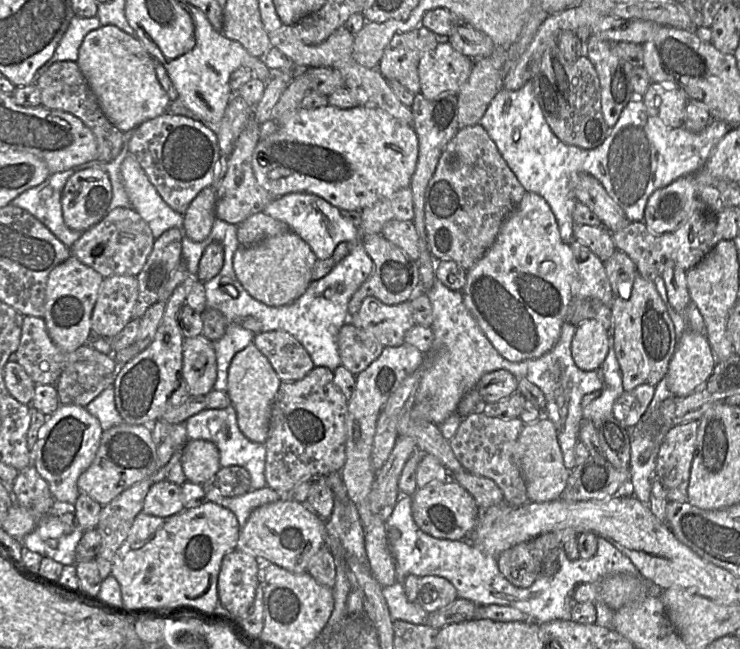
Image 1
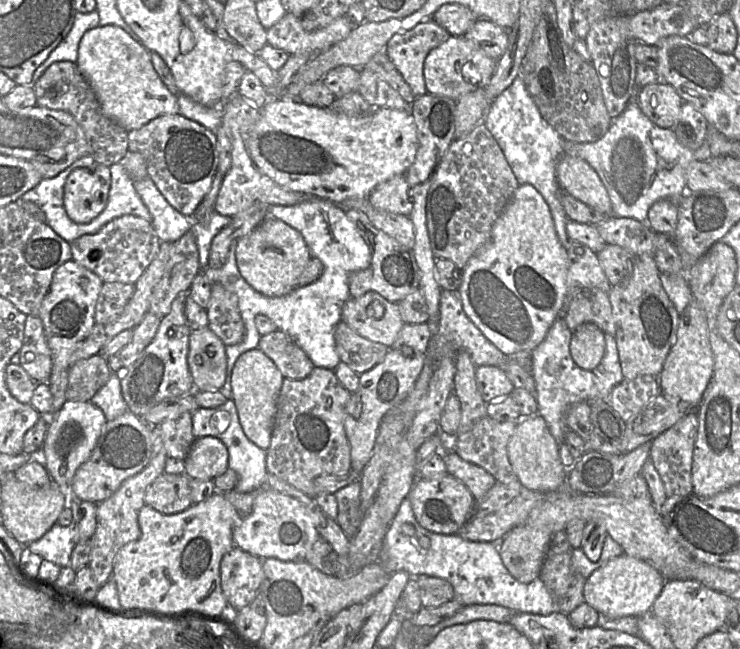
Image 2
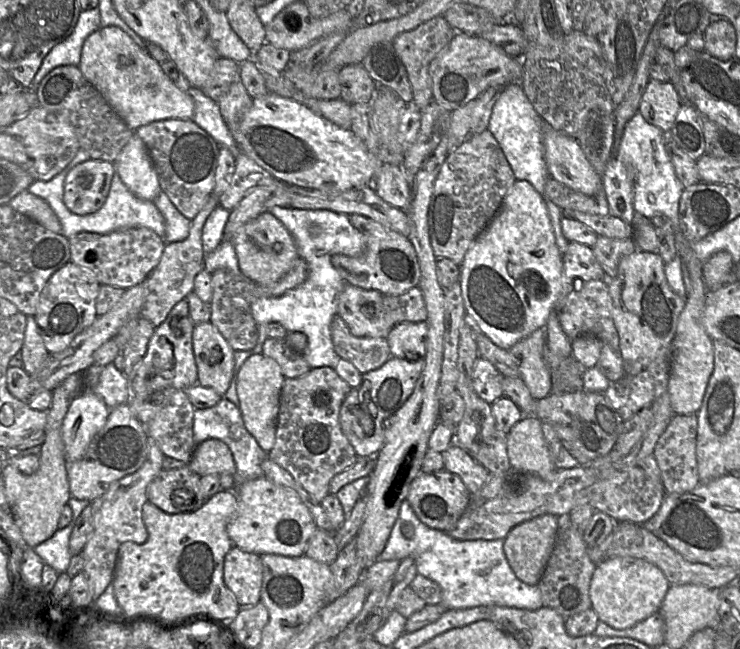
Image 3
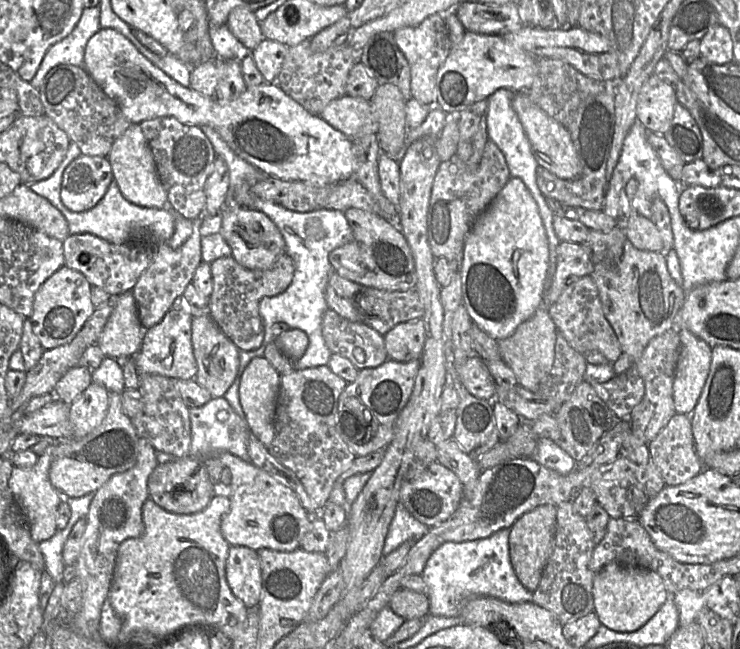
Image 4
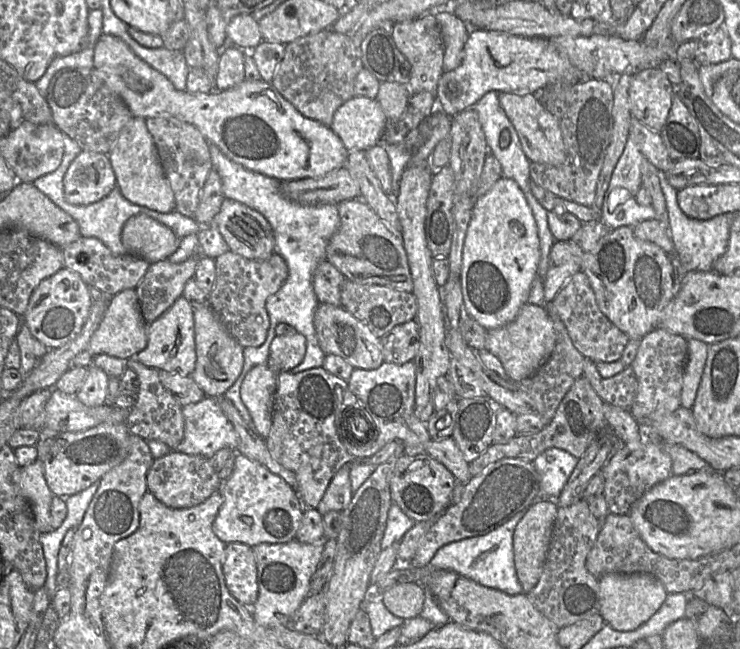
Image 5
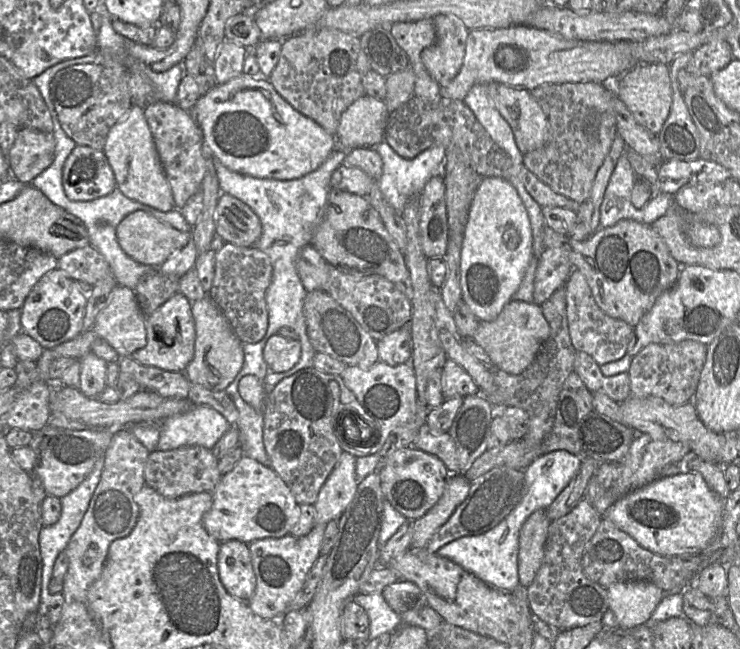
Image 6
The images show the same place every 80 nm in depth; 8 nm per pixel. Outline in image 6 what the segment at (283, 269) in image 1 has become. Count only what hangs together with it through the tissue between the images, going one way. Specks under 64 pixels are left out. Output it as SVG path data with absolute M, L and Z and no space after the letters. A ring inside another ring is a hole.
M222 193L216 207L216 233L238 247L254 247L262 234L257 214L244 202Z

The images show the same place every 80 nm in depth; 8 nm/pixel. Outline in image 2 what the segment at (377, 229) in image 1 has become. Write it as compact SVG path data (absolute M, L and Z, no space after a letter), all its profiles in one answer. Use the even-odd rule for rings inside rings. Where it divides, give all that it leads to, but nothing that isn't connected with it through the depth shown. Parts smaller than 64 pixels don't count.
M396 175L378 184L368 198L375 208L393 214L409 216L412 211L410 190L405 175Z

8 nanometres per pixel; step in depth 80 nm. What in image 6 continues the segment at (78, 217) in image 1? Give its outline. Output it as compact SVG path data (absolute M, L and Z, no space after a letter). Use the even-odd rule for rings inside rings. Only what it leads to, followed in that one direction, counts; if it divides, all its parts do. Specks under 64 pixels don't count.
M76 145L67 157L62 184L71 201L91 201L104 197L117 187L114 172L103 151Z

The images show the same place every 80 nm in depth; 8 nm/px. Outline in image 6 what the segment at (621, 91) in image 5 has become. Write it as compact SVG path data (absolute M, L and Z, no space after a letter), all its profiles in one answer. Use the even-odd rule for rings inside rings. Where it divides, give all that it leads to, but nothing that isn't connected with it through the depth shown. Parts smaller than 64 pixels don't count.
M617 132L611 149L596 174L589 198L577 207L576 215L578 221L583 223L587 227L587 230L591 232L600 229L600 206L604 199L610 177L626 148L627 144Z

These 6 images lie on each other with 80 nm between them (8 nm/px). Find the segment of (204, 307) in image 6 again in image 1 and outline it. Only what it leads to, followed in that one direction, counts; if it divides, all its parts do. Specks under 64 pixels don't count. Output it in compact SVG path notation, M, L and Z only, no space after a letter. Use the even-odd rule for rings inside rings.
M202 334L183 342L183 378L192 396L205 396L213 390L217 378L216 354L213 342Z

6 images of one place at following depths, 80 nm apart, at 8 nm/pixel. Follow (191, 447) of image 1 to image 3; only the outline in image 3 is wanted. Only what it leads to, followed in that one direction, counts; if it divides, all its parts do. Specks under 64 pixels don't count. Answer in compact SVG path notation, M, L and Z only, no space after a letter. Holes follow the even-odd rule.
M207 439L197 444L187 465L200 477L223 473L234 477L236 472L230 449L219 439Z

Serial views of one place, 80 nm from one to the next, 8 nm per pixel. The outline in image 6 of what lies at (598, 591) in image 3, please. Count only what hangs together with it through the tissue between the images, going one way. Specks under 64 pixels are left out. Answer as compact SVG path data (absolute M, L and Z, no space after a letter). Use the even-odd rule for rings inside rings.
M645 580L621 581L607 589L608 609L614 614L619 629L632 630L644 624L663 599L665 592L652 582Z

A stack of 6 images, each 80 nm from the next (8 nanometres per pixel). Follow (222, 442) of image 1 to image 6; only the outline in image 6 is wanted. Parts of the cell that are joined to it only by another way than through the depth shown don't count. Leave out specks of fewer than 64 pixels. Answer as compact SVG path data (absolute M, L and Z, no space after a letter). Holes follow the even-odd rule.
M194 405L188 412L162 421L156 450L194 445L212 449L230 426L226 418L212 407Z

